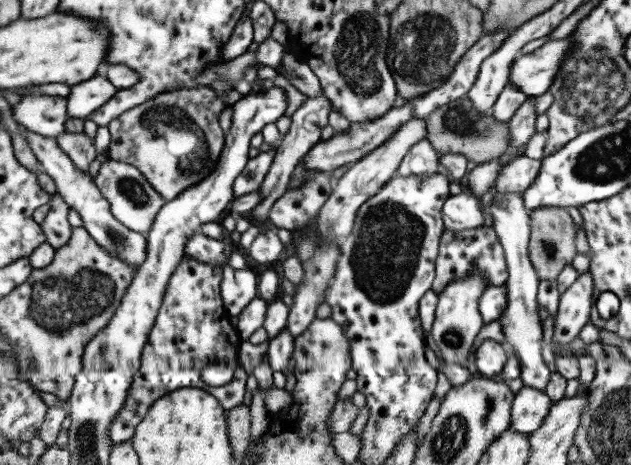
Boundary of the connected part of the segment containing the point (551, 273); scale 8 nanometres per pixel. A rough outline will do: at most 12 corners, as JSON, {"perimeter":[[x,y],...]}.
{"perimeter":[[564,208],[529,213],[528,259],[539,280],[555,280],[575,256]]}

